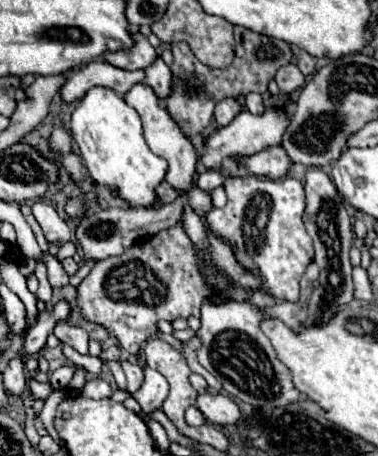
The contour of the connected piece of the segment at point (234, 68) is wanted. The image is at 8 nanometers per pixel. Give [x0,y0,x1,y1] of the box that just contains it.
[165,26,293,140]

